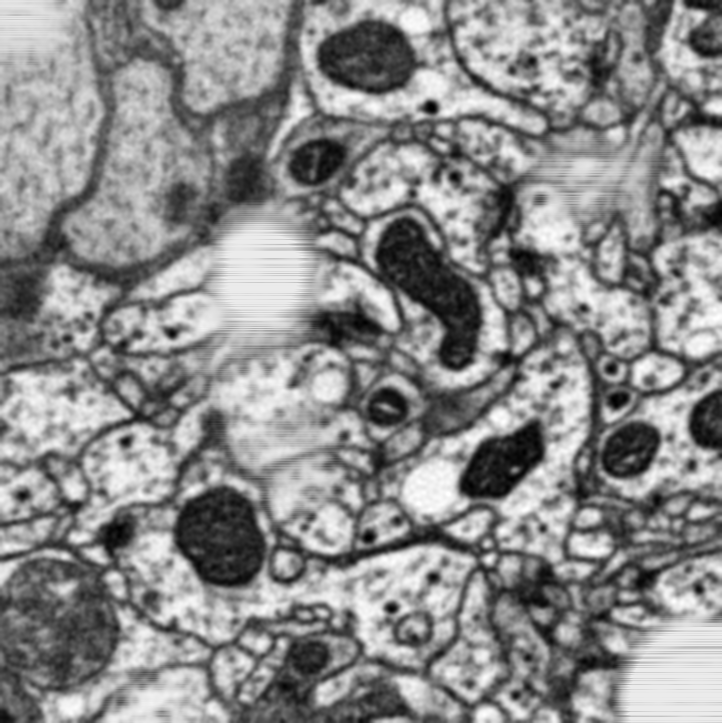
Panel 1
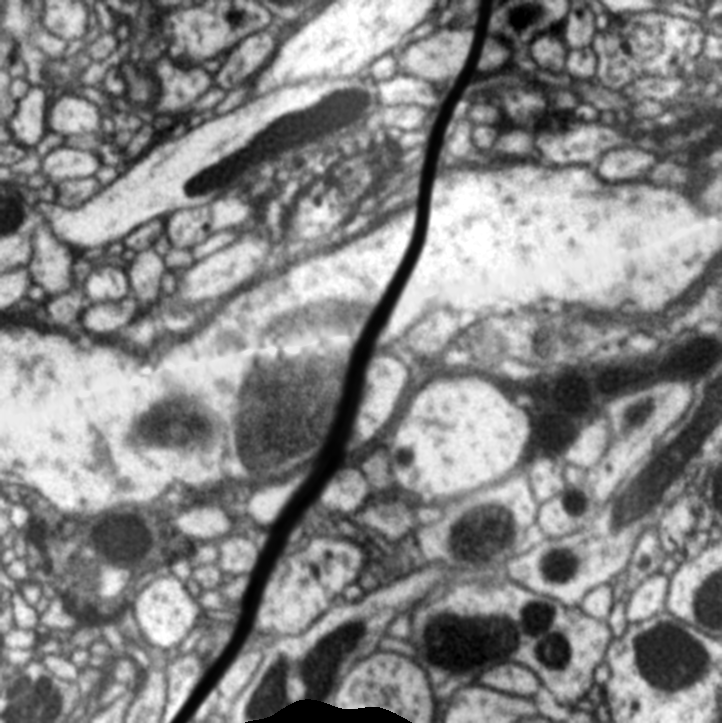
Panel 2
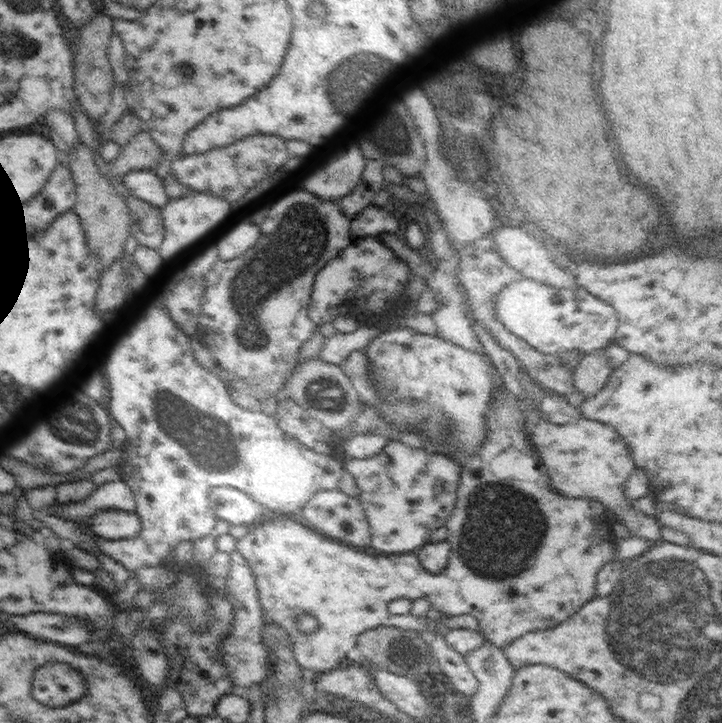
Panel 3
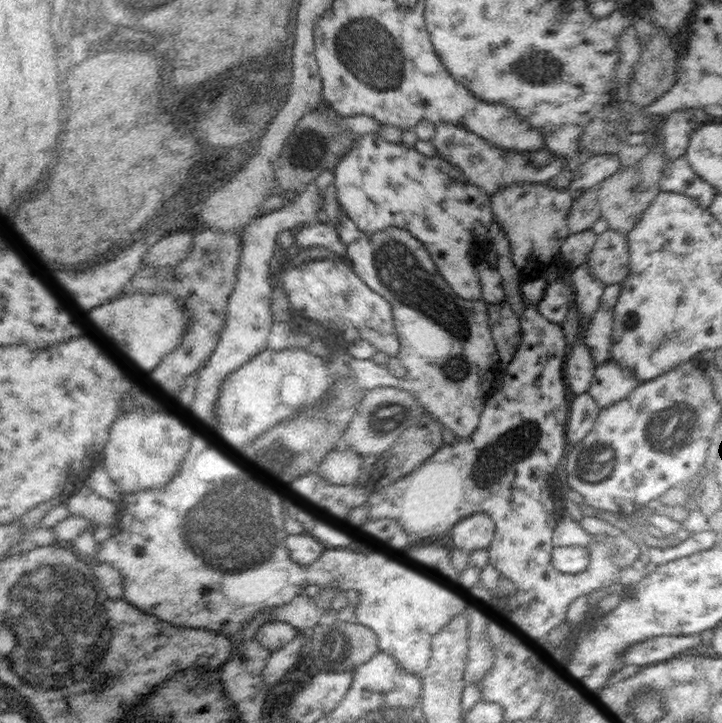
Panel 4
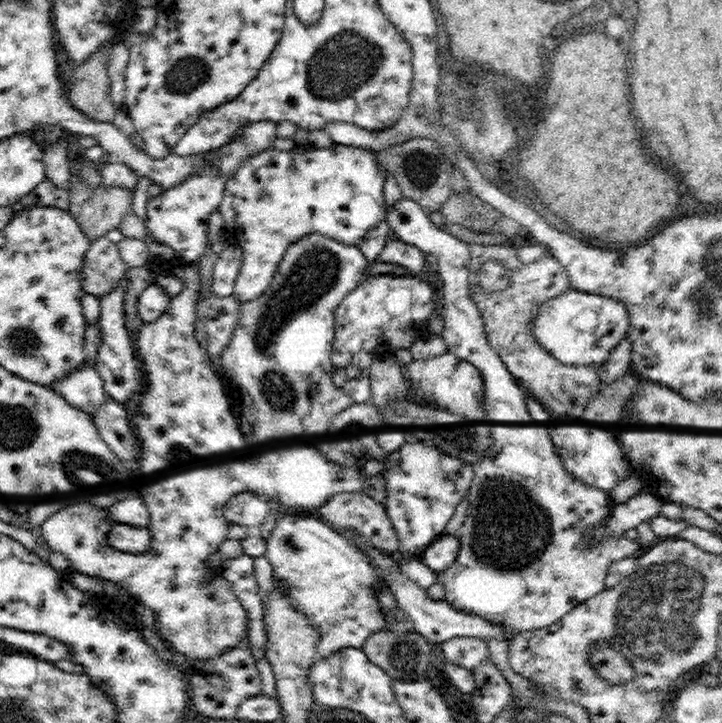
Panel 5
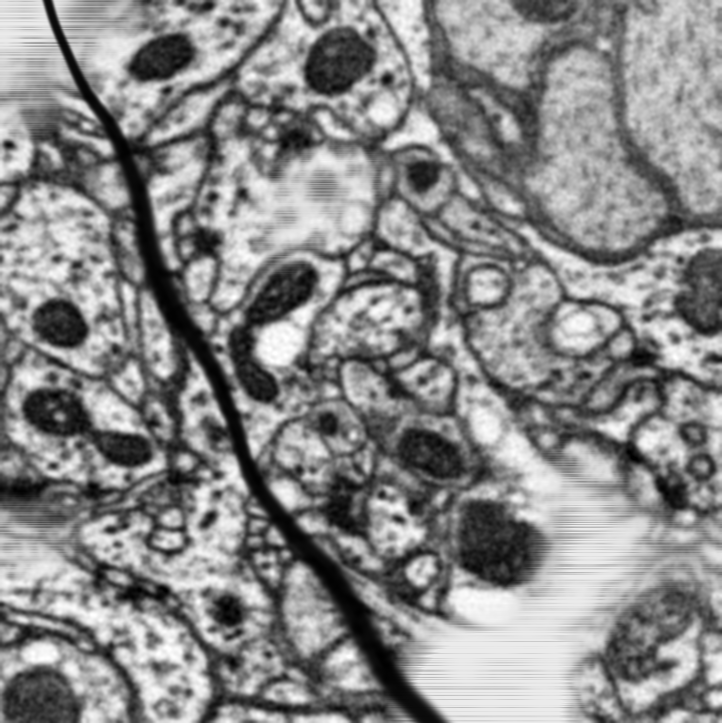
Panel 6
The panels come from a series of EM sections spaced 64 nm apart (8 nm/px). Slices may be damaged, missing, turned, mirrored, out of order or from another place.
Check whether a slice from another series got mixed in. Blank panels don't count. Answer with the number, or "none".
2

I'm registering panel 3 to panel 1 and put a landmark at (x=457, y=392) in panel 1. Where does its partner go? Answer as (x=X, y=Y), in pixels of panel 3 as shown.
(x=249, y=372)

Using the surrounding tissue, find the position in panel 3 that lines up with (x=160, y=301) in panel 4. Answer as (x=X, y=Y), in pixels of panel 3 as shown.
(x=529, y=293)

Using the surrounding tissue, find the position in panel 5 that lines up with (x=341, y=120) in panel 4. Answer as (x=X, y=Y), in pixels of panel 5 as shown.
(x=380, y=134)

